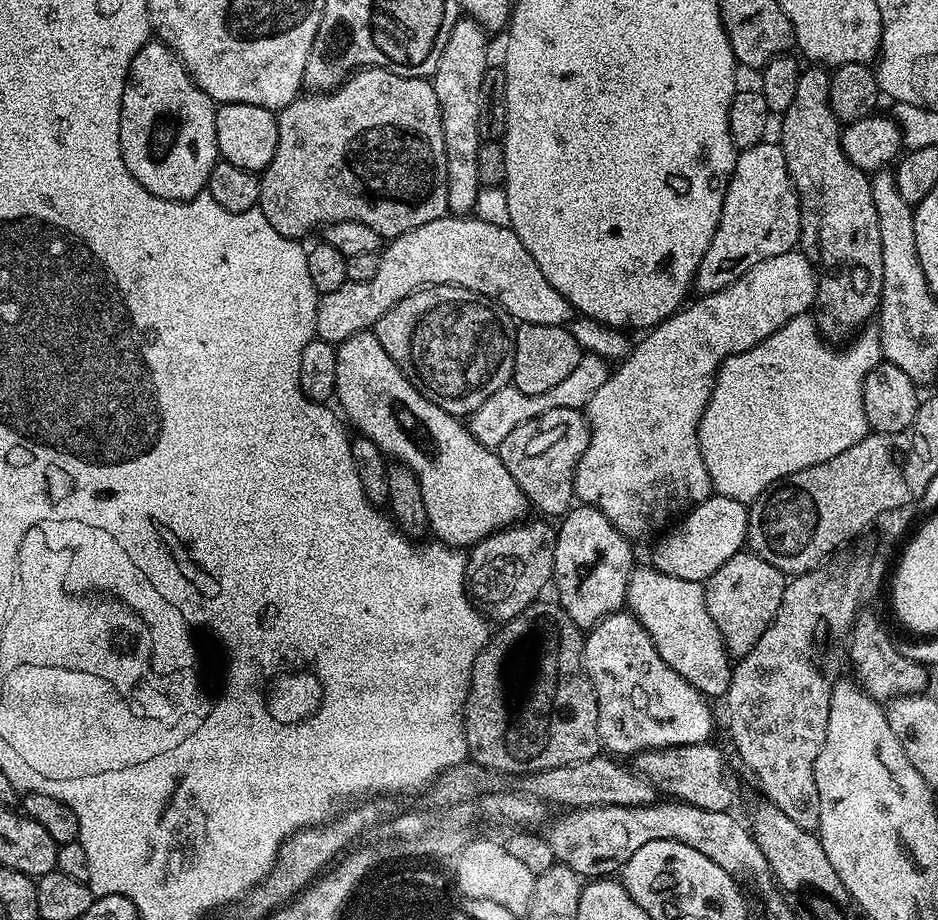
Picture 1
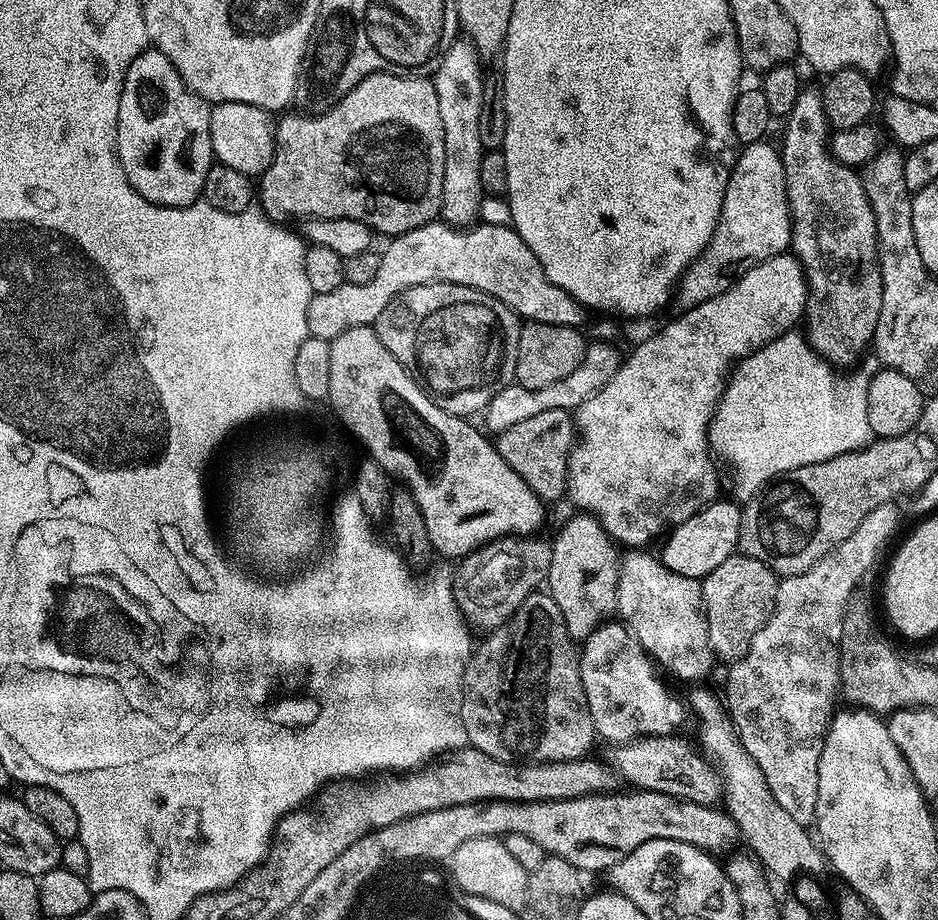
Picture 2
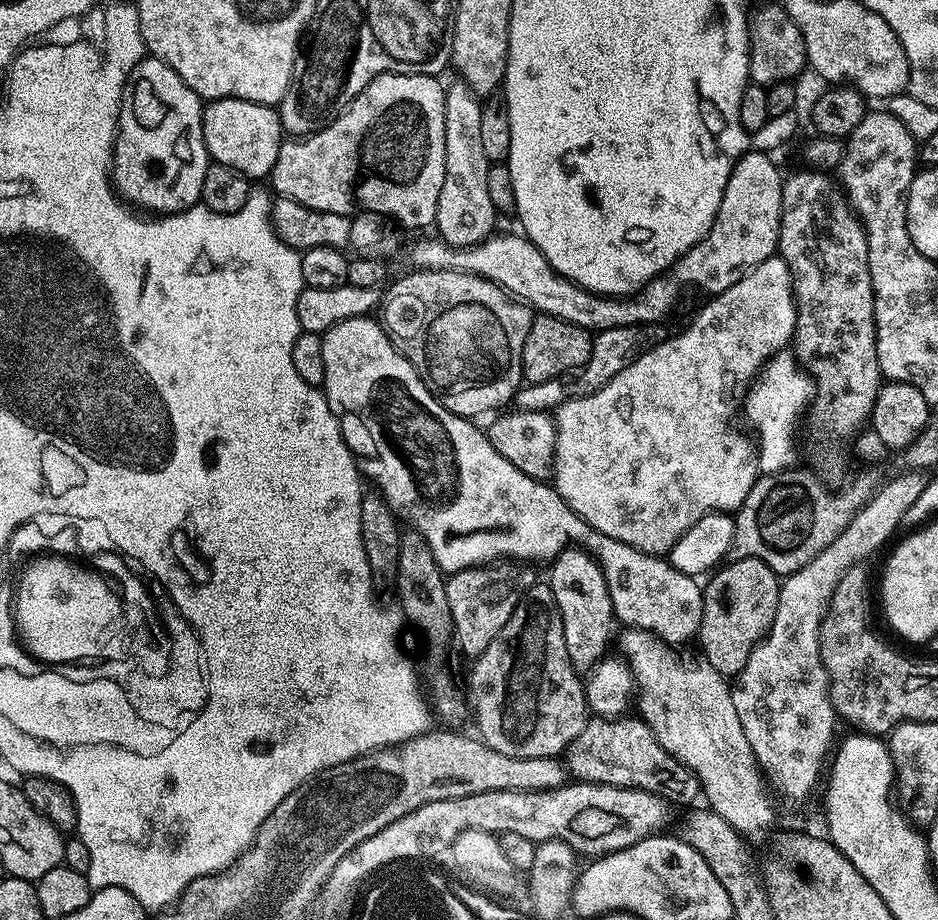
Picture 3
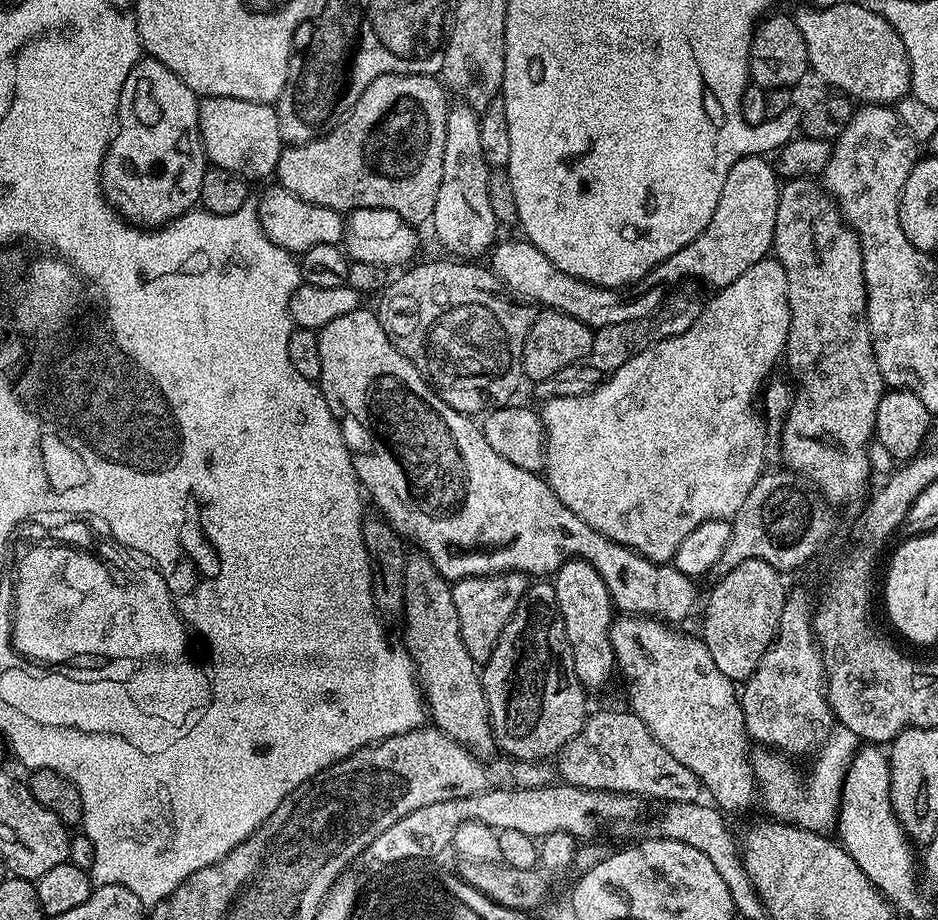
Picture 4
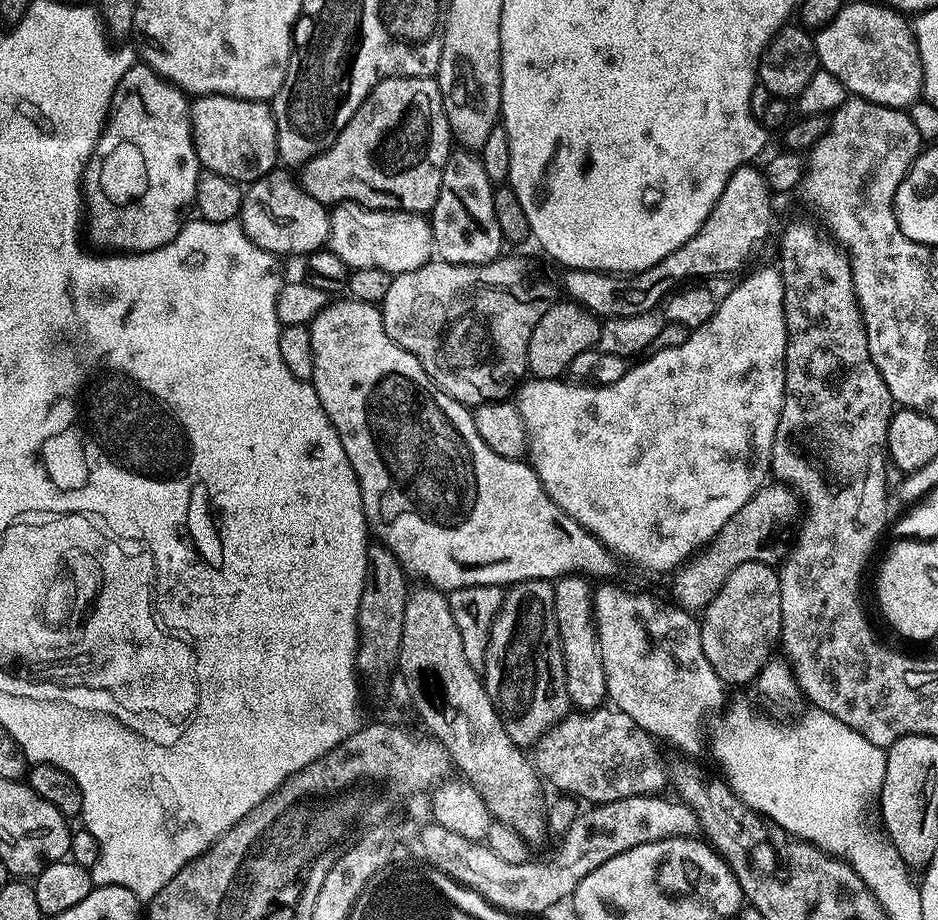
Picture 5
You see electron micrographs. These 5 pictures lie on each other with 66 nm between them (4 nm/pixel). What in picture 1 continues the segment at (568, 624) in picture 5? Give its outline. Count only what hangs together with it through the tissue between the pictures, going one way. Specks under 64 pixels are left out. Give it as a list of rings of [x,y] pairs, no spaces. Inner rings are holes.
[[[588,504],[573,507],[559,521],[556,528],[556,543],[552,546],[554,566],[552,567],[551,583],[554,588],[556,584],[557,597],[555,596],[555,599],[570,618],[570,622],[576,624],[577,628],[581,630],[590,629],[604,616],[625,607],[628,579],[634,567],[632,548],[628,544],[631,544],[629,537],[622,535],[597,508],[591,508]]]

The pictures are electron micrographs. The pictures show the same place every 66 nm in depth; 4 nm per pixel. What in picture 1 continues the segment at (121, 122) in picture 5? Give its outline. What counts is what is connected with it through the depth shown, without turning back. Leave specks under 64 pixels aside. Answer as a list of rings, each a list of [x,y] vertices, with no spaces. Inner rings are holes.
[[[149,39],[134,54],[128,71],[128,84],[120,99],[120,145],[126,170],[138,178],[150,194],[167,200],[194,200],[208,187],[210,170],[221,159],[216,137],[217,103],[192,81],[192,75],[167,44],[159,39]]]

